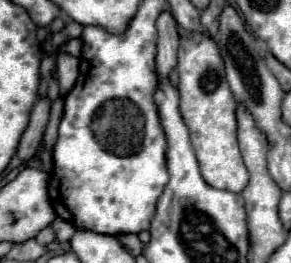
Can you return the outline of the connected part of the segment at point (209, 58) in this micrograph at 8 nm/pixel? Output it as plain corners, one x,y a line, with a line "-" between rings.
190,32
186,38
180,38
178,74
180,114
188,126
190,142
198,158
202,178
214,188
230,190
236,194
242,192
250,176
242,162
236,140
236,100
228,88
220,52
210,36
202,32

